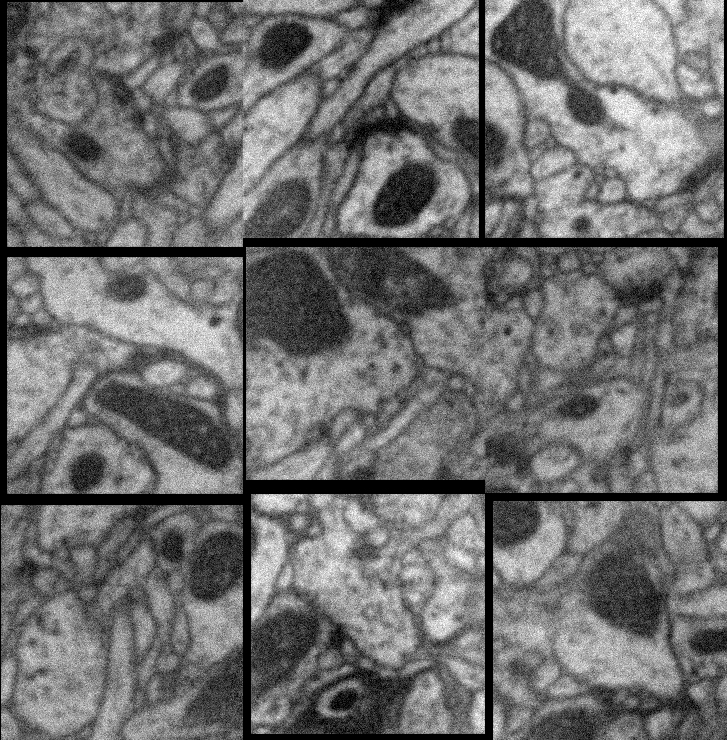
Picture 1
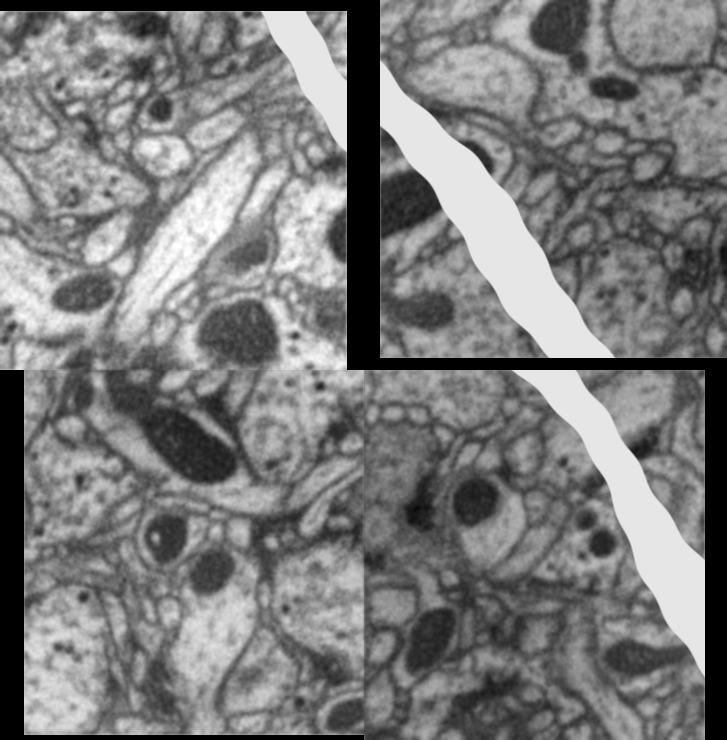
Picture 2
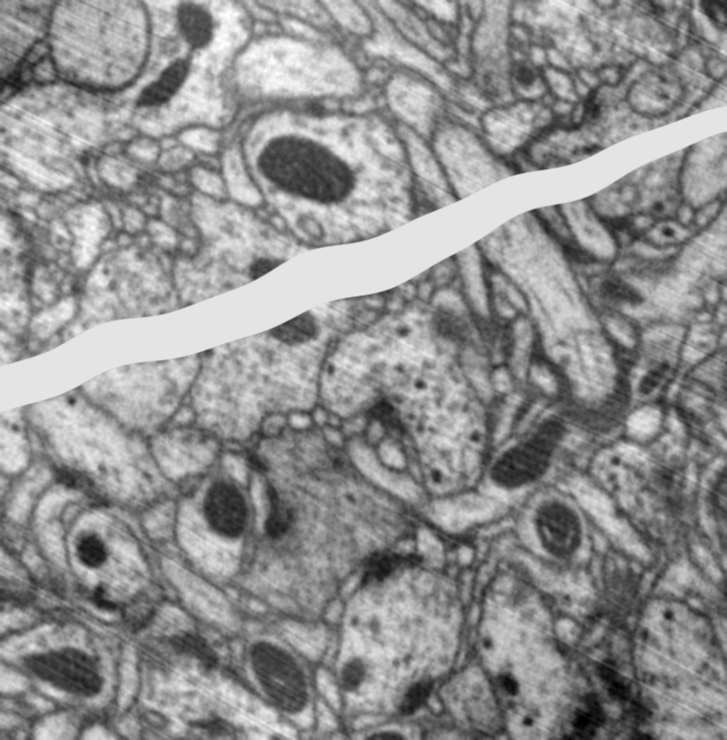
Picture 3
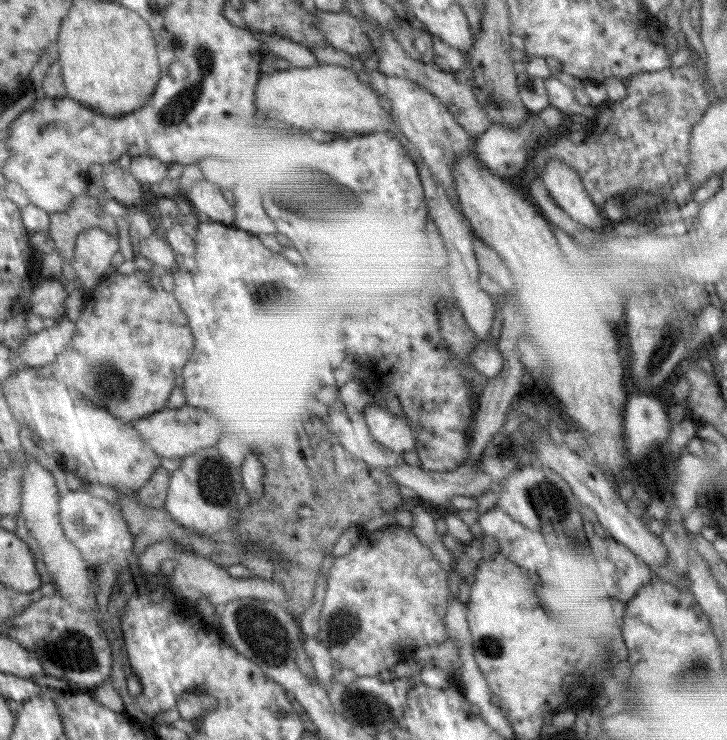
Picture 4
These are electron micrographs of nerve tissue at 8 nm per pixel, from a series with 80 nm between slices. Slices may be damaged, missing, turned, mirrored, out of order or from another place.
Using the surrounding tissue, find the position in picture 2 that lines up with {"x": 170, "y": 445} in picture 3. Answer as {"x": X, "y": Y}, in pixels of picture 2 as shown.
{"x": 528, "y": 435}

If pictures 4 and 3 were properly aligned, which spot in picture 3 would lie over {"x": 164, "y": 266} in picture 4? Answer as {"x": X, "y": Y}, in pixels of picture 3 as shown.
{"x": 155, "y": 243}

